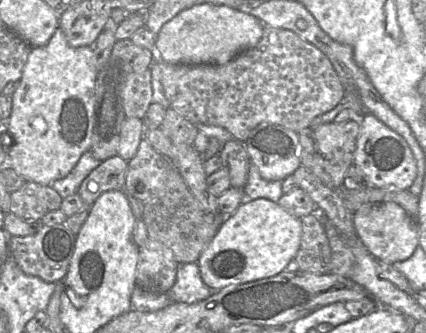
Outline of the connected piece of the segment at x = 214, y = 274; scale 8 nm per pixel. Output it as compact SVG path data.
M265 198L244 201L219 228L201 253L197 264L203 282L219 291L230 285L240 285L284 271L295 258L302 236L301 219L291 215L278 203Z

